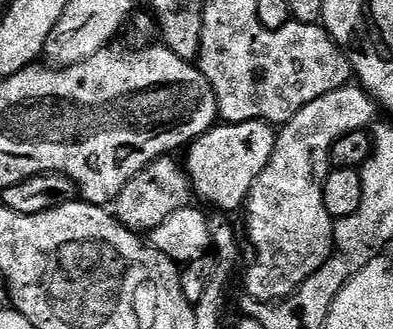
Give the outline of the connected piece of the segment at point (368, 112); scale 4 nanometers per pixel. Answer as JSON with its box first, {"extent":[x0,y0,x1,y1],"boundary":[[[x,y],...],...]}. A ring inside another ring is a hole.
{"extent":[244,85,376,303],"boundary":[[[347,85],[332,93],[324,93],[324,97],[316,97],[316,101],[308,101],[308,105],[304,105],[296,117],[281,124],[272,157],[250,190],[244,208],[255,259],[255,263],[246,271],[246,291],[253,302],[281,303],[296,293],[300,285],[312,277],[312,273],[319,271],[330,260],[334,253],[335,220],[331,219],[328,209],[324,209],[324,181],[332,169],[330,154],[344,133],[367,130],[375,122],[374,111],[376,104],[368,92],[363,91],[361,86]]]}

